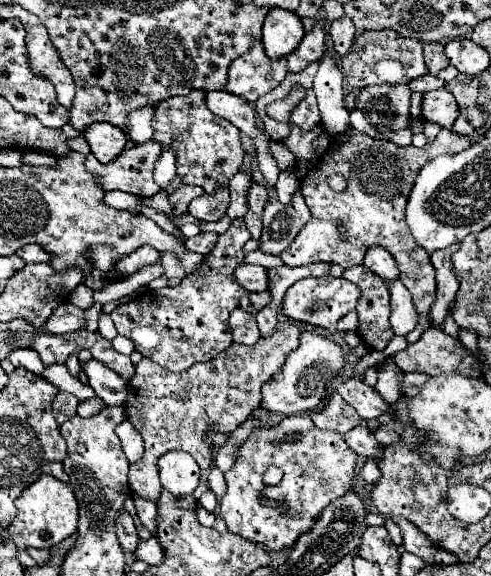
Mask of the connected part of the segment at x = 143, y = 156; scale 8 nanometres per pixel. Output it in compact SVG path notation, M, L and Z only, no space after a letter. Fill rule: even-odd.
M151 139L149 143L127 147L127 149L125 149L115 161L111 161L111 163L101 163L101 161L95 159L95 155L89 153L87 159L85 159L85 169L87 169L93 177L97 177L97 185L99 185L105 193L119 189L119 191L133 193L133 195L145 199L145 197L153 197L153 195L157 195L157 193L161 191L161 187L153 181L153 163L159 159L161 151L163 151L163 147L161 147L157 141Z

